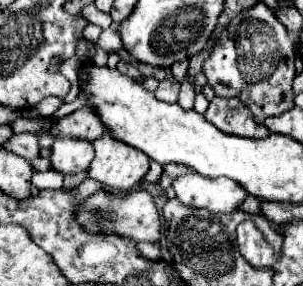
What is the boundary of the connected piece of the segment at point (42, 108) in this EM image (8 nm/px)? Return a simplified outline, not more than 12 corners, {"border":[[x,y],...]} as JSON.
{"border":[[46,97],[35,109],[43,116],[52,116],[63,101]]}

